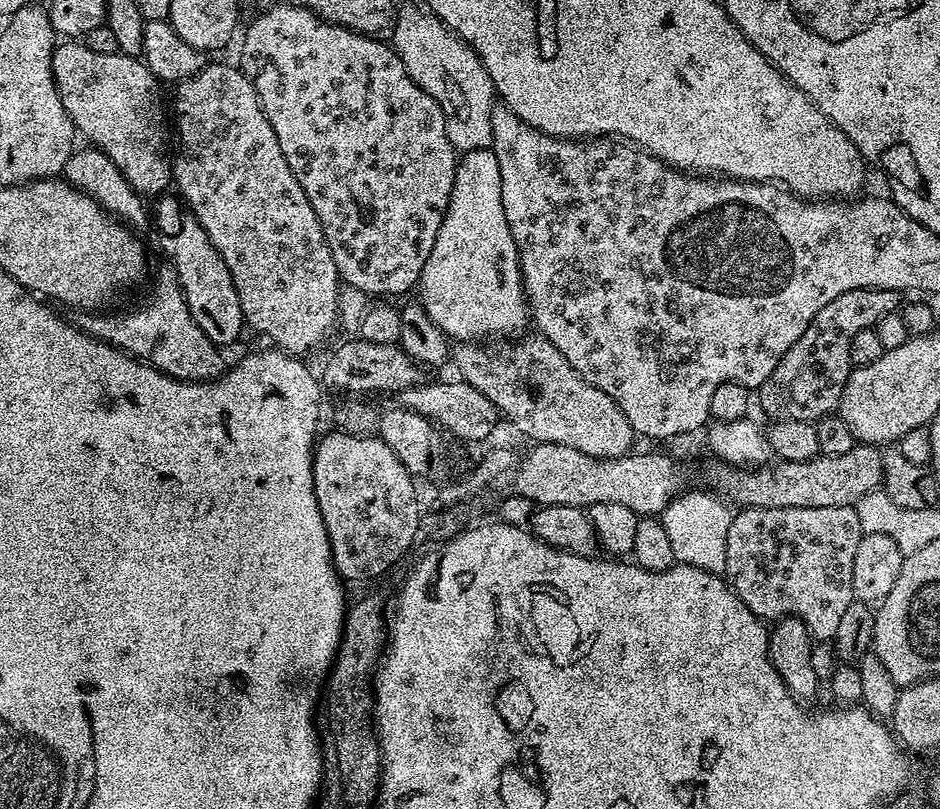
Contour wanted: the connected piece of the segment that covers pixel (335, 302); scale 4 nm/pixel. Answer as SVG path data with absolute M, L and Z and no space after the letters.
M212 62L205 63L201 72L194 74L190 78L179 81L175 85L176 88L176 132L180 135L180 149L177 150L176 156L174 152L174 159L171 161L172 166L172 184L175 191L178 193L181 200L184 201L187 211L192 212L198 218L198 222L202 226L202 230L206 230L206 234L210 238L210 242L214 246L214 250L218 250L218 254L222 254L222 262L226 262L226 270L230 270L230 278L234 280L234 290L238 290L238 302L242 306L242 314L244 315L245 325L249 329L253 328L256 332L261 332L268 340L273 340L275 347L281 352L288 352L291 356L298 356L301 358L307 357L307 352L312 352L328 335L332 332L332 327L336 324L336 311L340 308L340 288L342 289L342 281L338 270L334 266L334 258L330 254L330 246L326 242L326 238L322 234L322 226L318 222L318 214L314 214L314 206L310 206L310 198L306 198L306 194L302 190L302 186L298 186L298 178L294 178L294 170L290 170L290 162L286 162L286 157L282 155L282 146L278 146L278 134L274 134L274 126L270 126L270 122L266 118L266 114L260 105L258 94L254 90L254 86L249 82L248 77L240 71L239 67L228 64L212 64Z

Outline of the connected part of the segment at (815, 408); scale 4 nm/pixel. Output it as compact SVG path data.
M859 288L846 290L846 294L838 294L834 302L822 306L818 314L814 314L814 322L806 326L806 331L786 354L782 354L782 362L774 366L774 374L758 389L758 408L769 416L769 421L807 420L815 422L823 416L833 415L840 407L842 390L852 373L853 363L850 358L850 342L854 342L854 334L858 330L875 328L876 323L886 314L897 311L901 307L901 293L881 288Z

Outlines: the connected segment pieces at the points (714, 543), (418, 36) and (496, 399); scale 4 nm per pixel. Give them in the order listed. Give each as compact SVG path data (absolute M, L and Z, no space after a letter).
M685 490L675 496L664 508L662 521L667 537L670 538L670 547L679 563L720 574L726 566L726 534L730 534L734 512L719 495L708 490L703 491Z
M412 4L405 8L403 5L397 11L390 43L398 58L402 58L402 66L406 66L410 78L414 78L414 82L418 82L418 86L442 106L446 134L457 153L491 148L494 89L490 74L475 50L427 8L415 8Z
M539 334L525 335L521 344L508 342L505 348L483 348L480 342L460 342L451 349L451 363L456 363L456 368L462 380L476 387L494 404L494 406L521 432L529 436L529 441L537 444L561 444L562 446L574 446L574 450L582 450L582 454L590 454L594 458L609 460L619 456L627 456L633 451L632 440L634 433L626 414L613 400L598 386L586 382L562 354L546 337Z

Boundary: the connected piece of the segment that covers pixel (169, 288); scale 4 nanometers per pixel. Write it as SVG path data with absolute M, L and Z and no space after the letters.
M165 270L152 292L152 297L141 308L133 312L116 312L113 316L104 314L84 314L78 320L79 327L85 332L103 340L105 344L112 344L116 348L135 356L146 364L157 368L176 380L189 382L203 382L214 380L225 371L226 363L220 357L221 349L202 334L198 322L190 318L190 310L184 301L184 291L180 289L175 275Z

